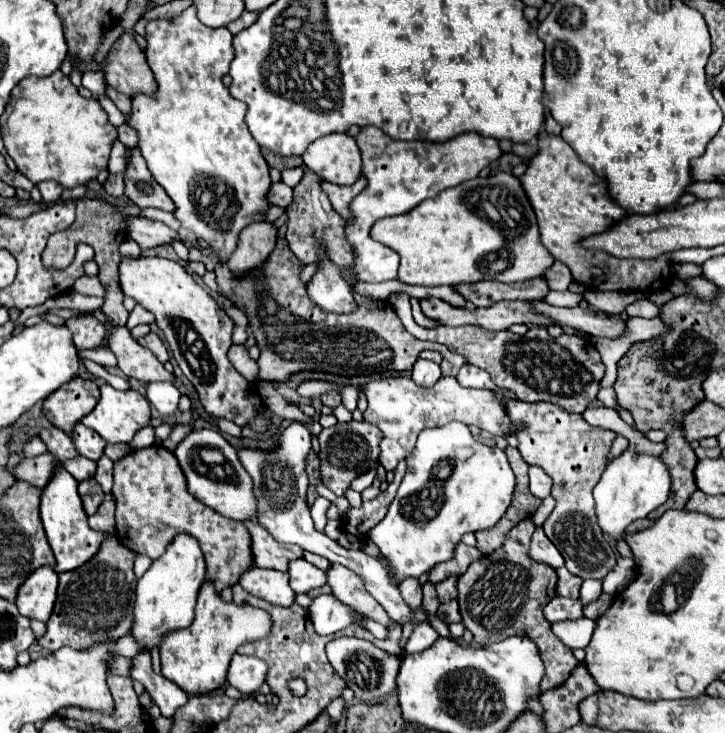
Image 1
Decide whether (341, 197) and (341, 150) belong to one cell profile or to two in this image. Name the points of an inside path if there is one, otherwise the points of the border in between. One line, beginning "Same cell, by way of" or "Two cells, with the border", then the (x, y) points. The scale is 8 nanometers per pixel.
Two cells, with the border (323, 181), (331, 182), (332, 184), (342, 186), (351, 186), (352, 184), (355, 184), (361, 177)

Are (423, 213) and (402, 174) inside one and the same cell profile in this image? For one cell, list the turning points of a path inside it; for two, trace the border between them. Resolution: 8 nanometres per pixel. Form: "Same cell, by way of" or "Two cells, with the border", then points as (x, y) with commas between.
Two cells, with the border (371, 232), (372, 226), (378, 220), (406, 214), (406, 212), (413, 210), (424, 200), (435, 198), (439, 191), (456, 187), (458, 184), (468, 181)

